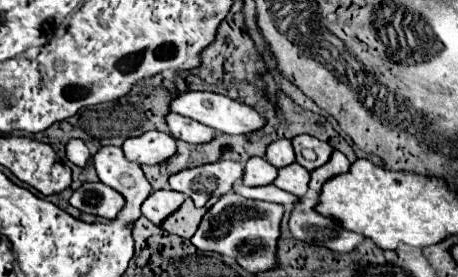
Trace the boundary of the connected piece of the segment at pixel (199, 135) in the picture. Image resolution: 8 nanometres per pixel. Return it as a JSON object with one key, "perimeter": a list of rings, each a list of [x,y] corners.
{"perimeter":[[[167,114],[165,122],[169,126],[169,132],[175,138],[179,138],[183,142],[189,142],[189,144],[203,144],[203,142],[209,142],[215,136],[213,128],[209,128],[205,124],[199,124],[191,118],[183,118],[179,114]]]}

